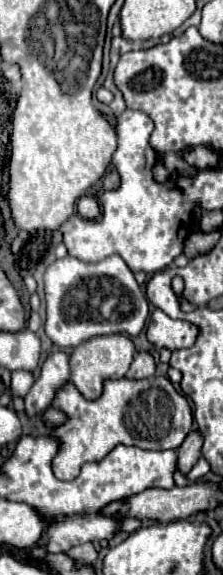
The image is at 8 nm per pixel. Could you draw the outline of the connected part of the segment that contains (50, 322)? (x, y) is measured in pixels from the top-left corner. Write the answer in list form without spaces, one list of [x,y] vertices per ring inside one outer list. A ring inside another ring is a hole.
[[[117,254],[89,264],[73,256],[55,260],[45,272],[47,322],[45,332],[59,348],[75,348],[93,336],[137,336],[149,316],[149,300],[135,282],[133,272]]]

